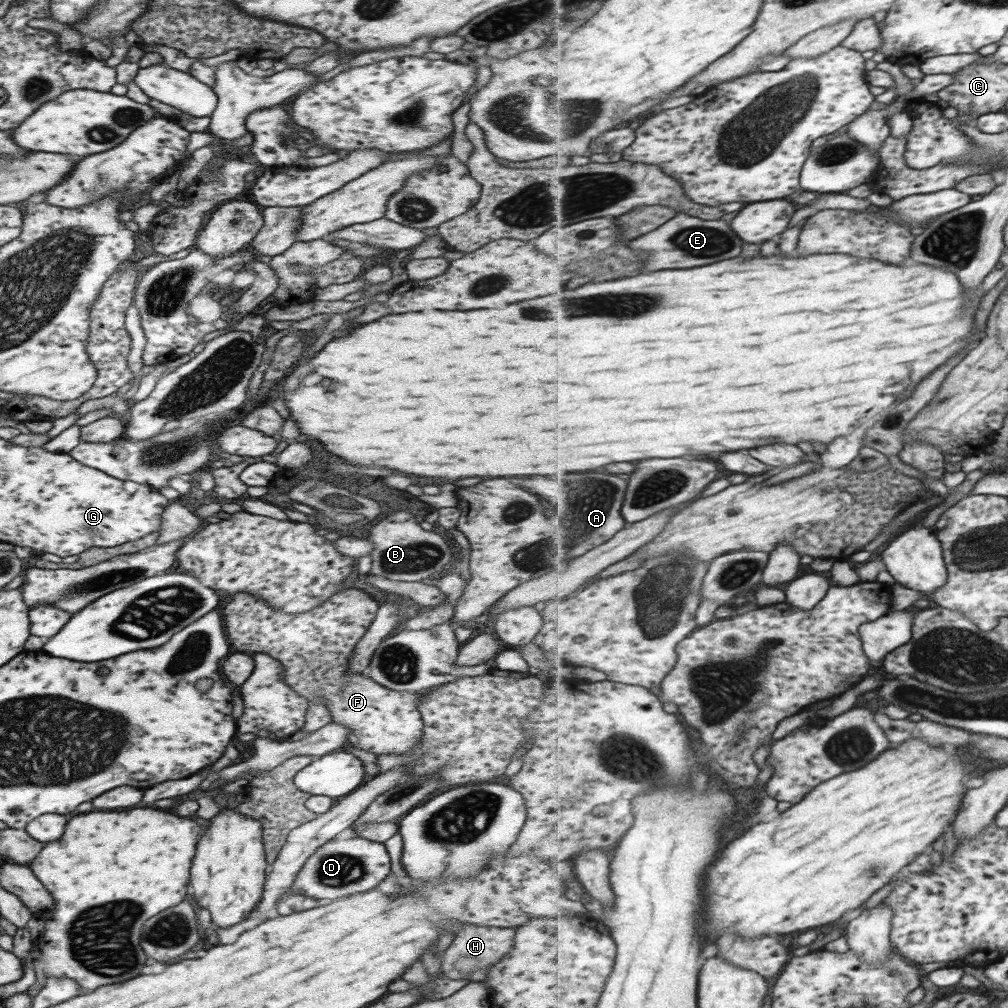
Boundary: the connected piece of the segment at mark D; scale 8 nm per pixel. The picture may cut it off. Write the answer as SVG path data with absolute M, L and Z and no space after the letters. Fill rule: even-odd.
M361 837L345 840L328 840L317 847L313 854L304 860L301 870L296 874L288 892L299 892L319 900L329 900L367 892L375 888L389 873L389 856L383 843L373 842Z

